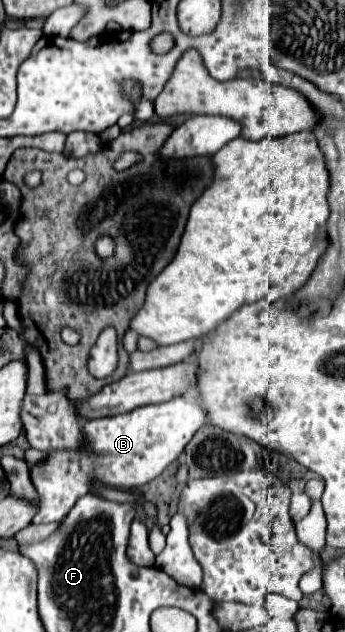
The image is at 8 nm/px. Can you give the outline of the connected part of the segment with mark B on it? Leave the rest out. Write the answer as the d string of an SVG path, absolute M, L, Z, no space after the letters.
M196 395L186 397L174 397L166 403L158 405L144 405L138 407L130 413L124 415L114 415L114 417L104 417L104 419L92 419L82 423L82 429L86 431L86 441L90 443L90 455L74 455L74 451L48 451L46 459L30 469L30 479L32 485L36 487L36 493L40 497L40 509L38 515L34 517L34 523L52 523L52 521L62 521L74 503L90 493L92 483L98 479L106 487L116 487L116 489L132 489L138 485L146 485L148 481L156 479L186 447L186 443L192 439L192 435L206 423L206 413L200 407L200 401Z

